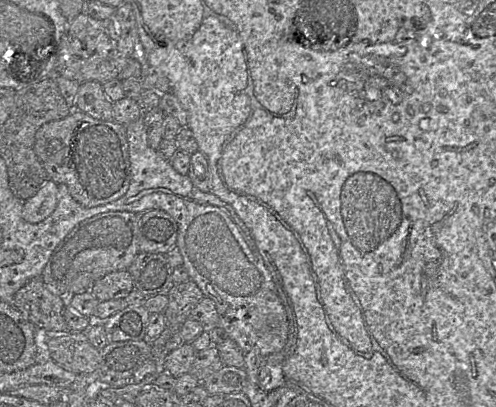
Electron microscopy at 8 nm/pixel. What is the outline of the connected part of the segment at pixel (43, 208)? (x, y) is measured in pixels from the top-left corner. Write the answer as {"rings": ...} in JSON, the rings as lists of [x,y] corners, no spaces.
{"rings":[[[47,180],[37,193],[24,202],[22,217],[29,223],[39,223],[50,216],[58,203],[58,184]]]}

